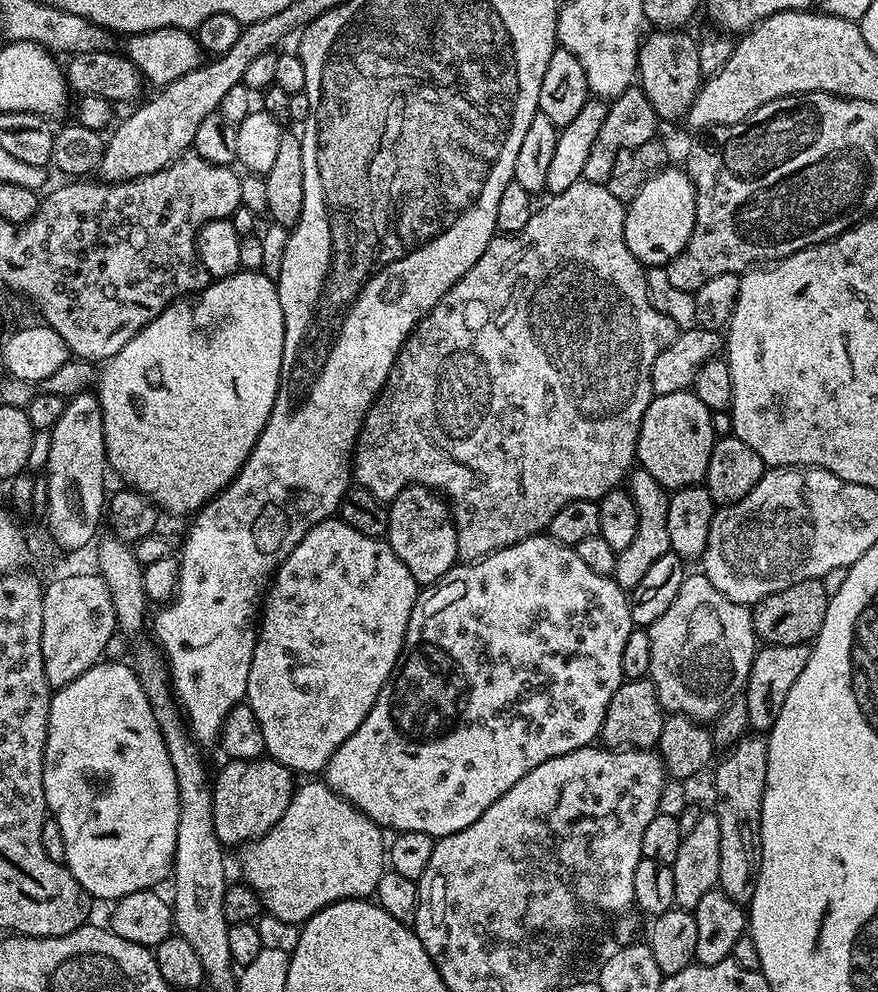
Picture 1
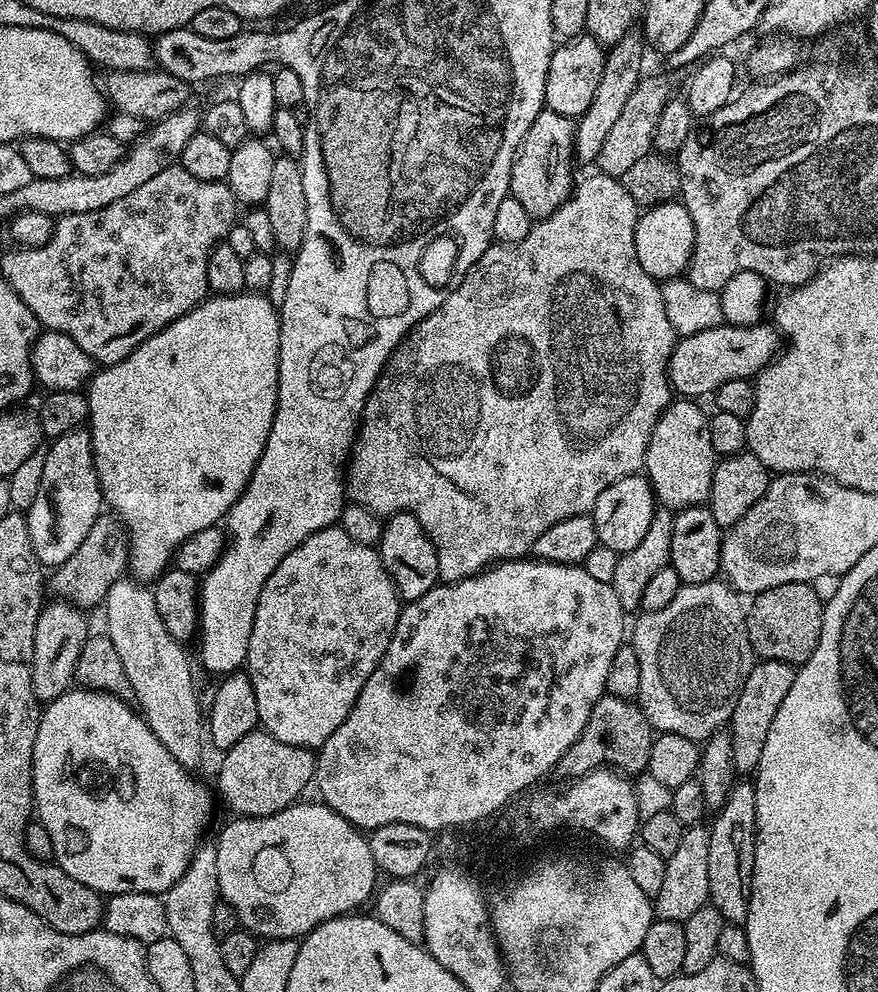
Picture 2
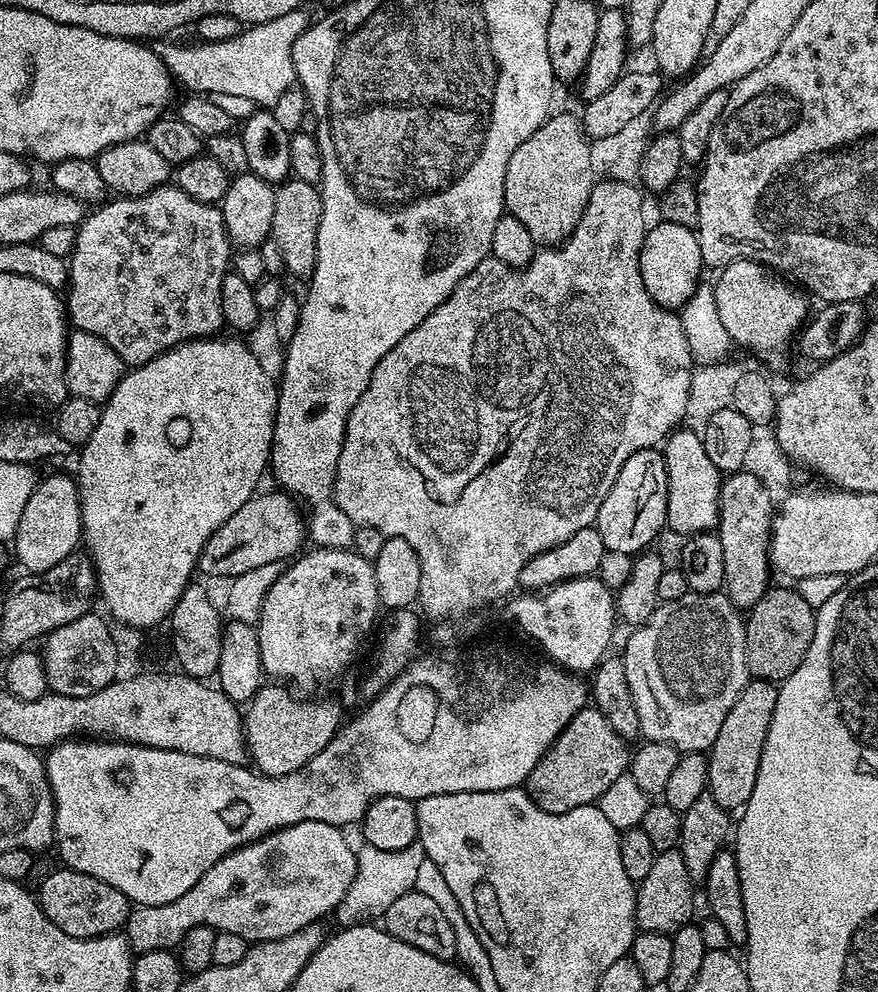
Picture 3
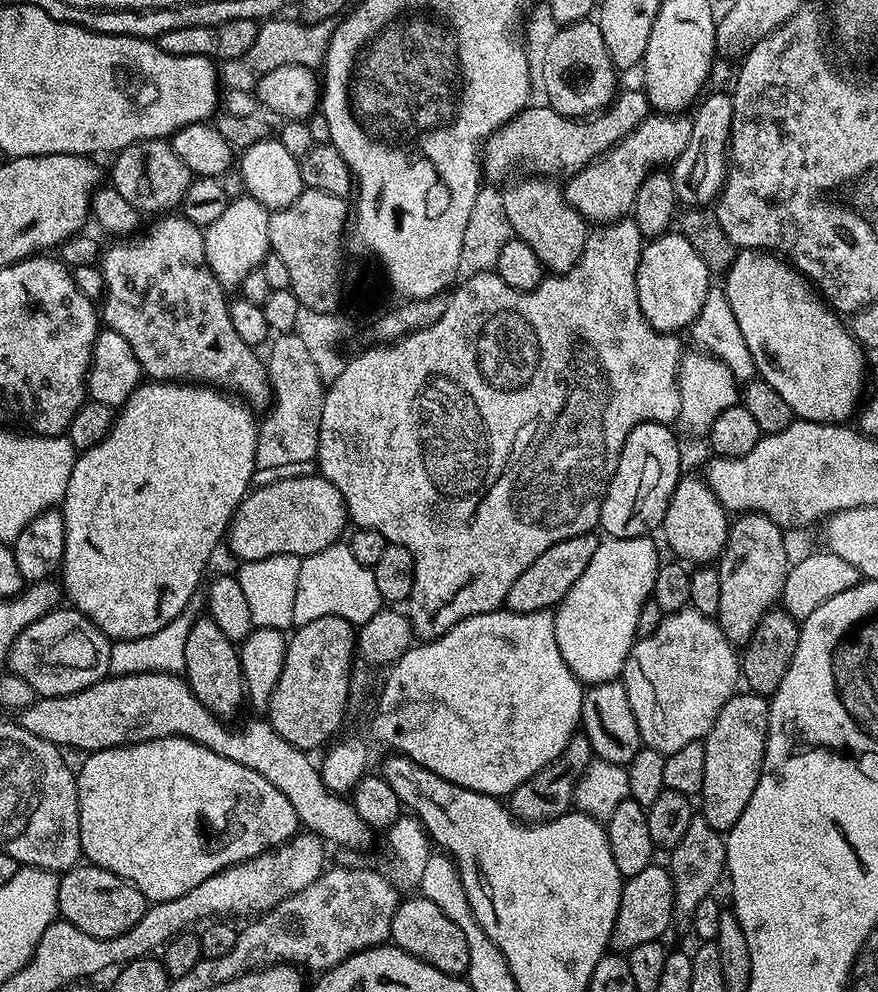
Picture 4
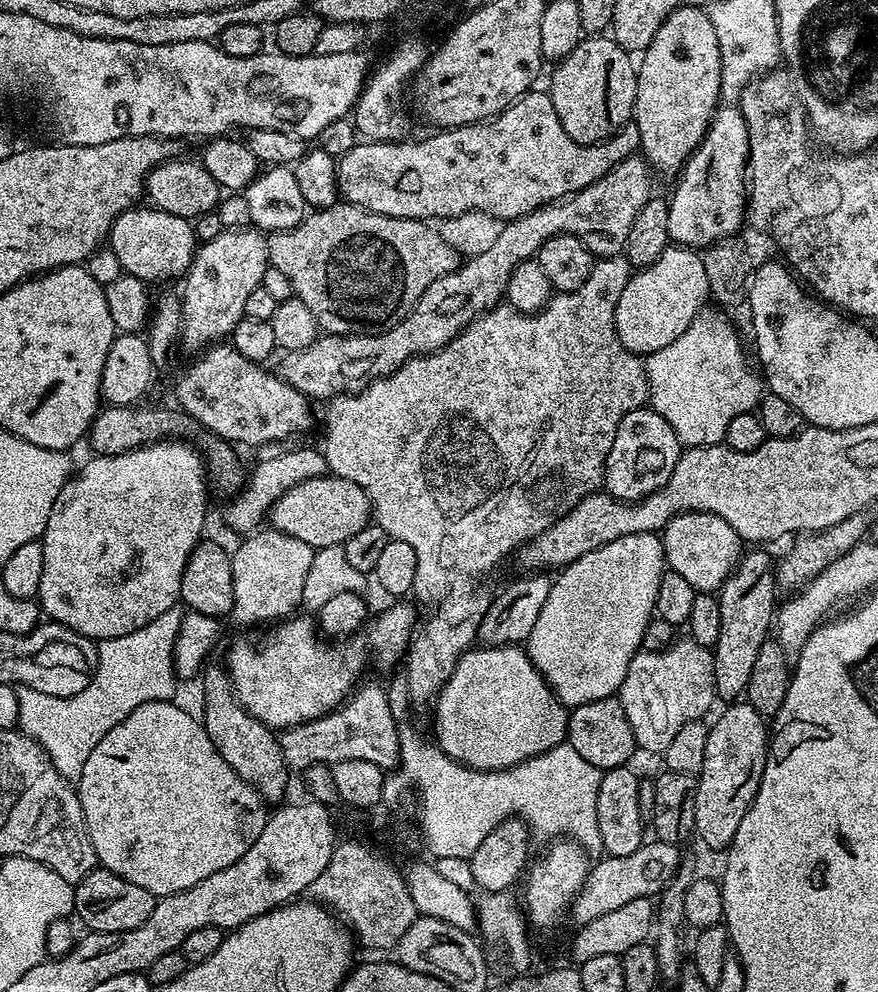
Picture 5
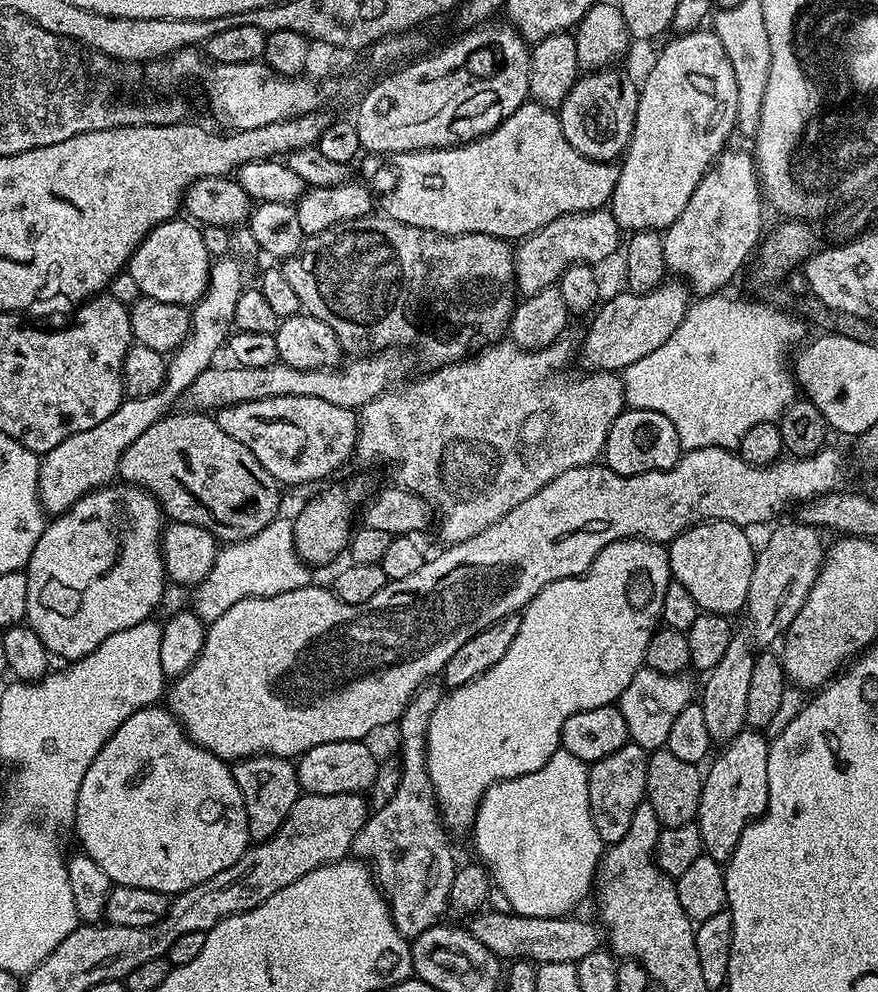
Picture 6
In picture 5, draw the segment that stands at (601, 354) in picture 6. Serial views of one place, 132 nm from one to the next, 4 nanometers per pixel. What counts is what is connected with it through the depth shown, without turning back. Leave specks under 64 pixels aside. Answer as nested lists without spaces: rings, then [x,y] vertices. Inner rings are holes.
[[[670,246],[650,266],[633,271],[616,303],[616,335],[626,350],[641,358],[670,346],[678,334],[686,334],[690,322],[709,299],[704,257],[699,251]]]

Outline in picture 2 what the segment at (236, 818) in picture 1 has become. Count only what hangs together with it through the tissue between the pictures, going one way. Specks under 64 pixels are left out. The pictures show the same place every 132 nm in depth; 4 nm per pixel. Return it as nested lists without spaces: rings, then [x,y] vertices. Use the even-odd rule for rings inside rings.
[[[257,730],[251,732],[250,734],[246,734],[246,738],[242,738],[242,742],[234,742],[234,746],[232,748],[227,749],[223,753],[224,761],[220,764],[220,773],[216,776],[216,788],[215,791],[218,793],[220,791],[220,796],[224,799],[224,804],[226,807],[232,811],[232,814],[235,814],[237,817],[241,816],[269,816],[270,814],[274,814],[275,812],[280,812],[284,808],[290,807],[292,804],[297,803],[301,799],[300,796],[304,792],[304,787],[311,785],[313,783],[315,774],[316,774],[316,758],[315,755],[309,749],[299,748],[298,746],[290,746],[286,742],[278,742],[278,738],[274,738],[269,732],[265,732],[263,730]]]

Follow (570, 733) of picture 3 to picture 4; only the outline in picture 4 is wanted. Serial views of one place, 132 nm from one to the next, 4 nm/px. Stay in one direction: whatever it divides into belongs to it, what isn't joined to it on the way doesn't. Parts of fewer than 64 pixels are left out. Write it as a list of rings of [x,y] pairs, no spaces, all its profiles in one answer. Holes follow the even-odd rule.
[[[582,734],[572,736],[566,750],[562,750],[558,759],[538,770],[538,774],[522,782],[522,786],[518,786],[510,793],[506,800],[507,807],[517,821],[527,822],[529,825],[549,824],[559,816],[565,816],[573,807],[576,784],[593,759],[592,746],[587,738]]]

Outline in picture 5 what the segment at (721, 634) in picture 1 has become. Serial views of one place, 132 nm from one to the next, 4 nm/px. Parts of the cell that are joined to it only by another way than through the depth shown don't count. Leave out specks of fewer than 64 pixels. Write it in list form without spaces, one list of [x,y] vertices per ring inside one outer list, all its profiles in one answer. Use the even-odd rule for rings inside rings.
[[[680,638],[661,652],[637,652],[626,670],[618,698],[622,702],[622,710],[626,710],[626,718],[630,718],[630,730],[634,730],[637,749],[644,751],[645,748],[648,752],[663,754],[666,746],[674,742],[678,730],[686,726],[686,722],[704,720],[712,703],[717,703],[716,658],[713,649],[702,646],[697,640]]]

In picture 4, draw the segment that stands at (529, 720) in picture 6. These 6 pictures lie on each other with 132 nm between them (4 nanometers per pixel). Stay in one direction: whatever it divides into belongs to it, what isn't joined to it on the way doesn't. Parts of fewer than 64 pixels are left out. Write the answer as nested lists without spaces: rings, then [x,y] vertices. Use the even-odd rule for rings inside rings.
[[[651,535],[621,540],[601,539],[598,550],[594,550],[594,558],[590,558],[586,570],[582,572],[582,578],[570,586],[566,598],[555,609],[554,634],[558,638],[558,650],[562,650],[566,666],[570,666],[577,680],[585,685],[614,680],[623,673],[624,663],[628,661],[630,650],[638,639],[638,614],[651,597],[654,578],[662,563],[660,552],[652,539]]]

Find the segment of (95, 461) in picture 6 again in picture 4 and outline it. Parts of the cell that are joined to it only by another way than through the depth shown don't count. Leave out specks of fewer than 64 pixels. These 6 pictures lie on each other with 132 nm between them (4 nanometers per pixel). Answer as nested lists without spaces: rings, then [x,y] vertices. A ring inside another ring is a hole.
[[[246,194],[228,201],[220,217],[203,229],[206,262],[225,290],[239,289],[246,274],[263,265],[270,251],[269,215],[269,209],[263,208],[253,196]]]

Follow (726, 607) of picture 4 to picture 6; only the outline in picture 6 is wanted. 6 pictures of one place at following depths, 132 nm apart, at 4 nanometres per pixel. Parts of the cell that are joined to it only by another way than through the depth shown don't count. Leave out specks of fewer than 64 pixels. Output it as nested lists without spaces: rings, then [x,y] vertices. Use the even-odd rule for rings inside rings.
[[[734,634],[730,638],[730,647],[726,654],[703,677],[704,697],[699,697],[702,714],[706,714],[706,730],[710,732],[713,745],[723,746],[732,740],[739,732],[745,731],[746,698],[750,694],[750,673],[754,671],[757,653],[752,652],[754,644],[747,635]]]

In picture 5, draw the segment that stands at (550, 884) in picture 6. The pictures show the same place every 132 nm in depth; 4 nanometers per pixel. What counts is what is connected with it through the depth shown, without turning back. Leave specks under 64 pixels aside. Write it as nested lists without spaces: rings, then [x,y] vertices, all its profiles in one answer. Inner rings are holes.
[[[559,744],[513,768],[503,768],[502,773],[504,776],[492,776],[480,792],[488,800],[524,800],[524,814],[519,819],[528,825],[533,837],[571,838],[592,858],[604,852],[602,834],[598,834],[598,786],[602,772],[590,766],[574,746]]]

